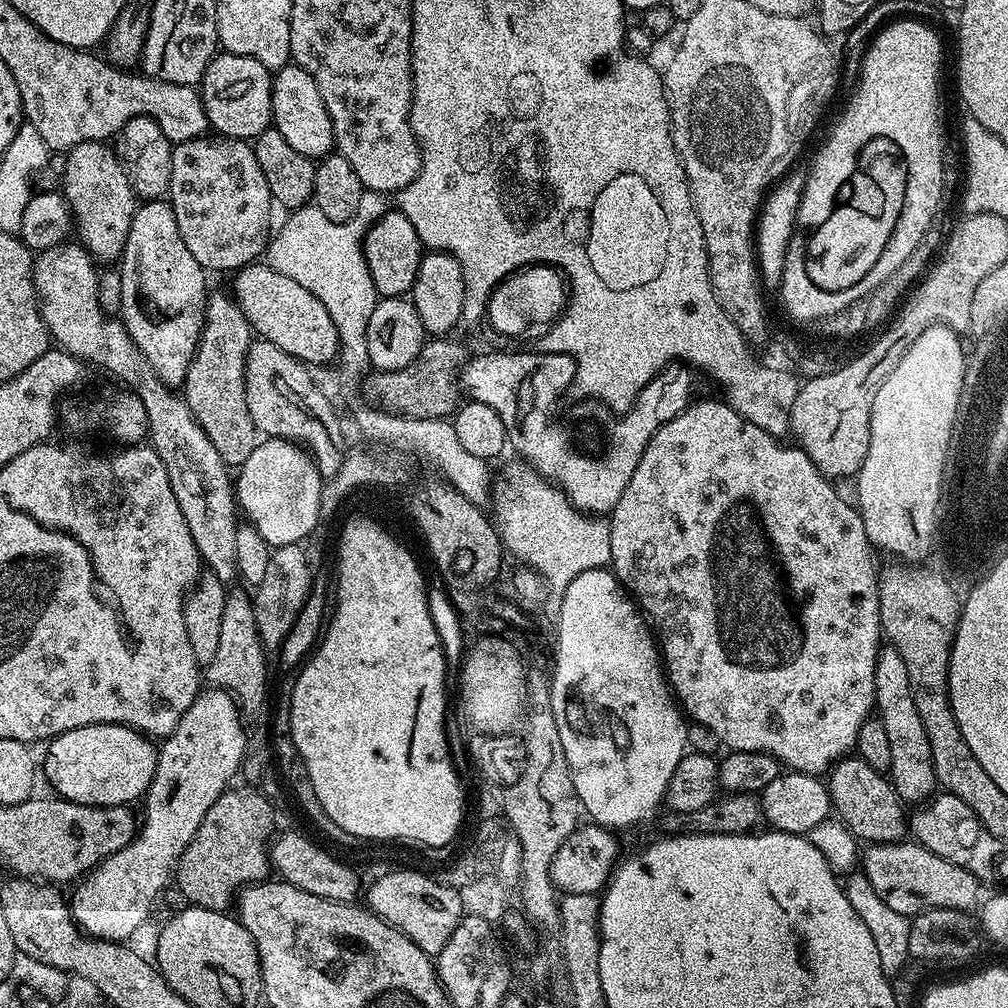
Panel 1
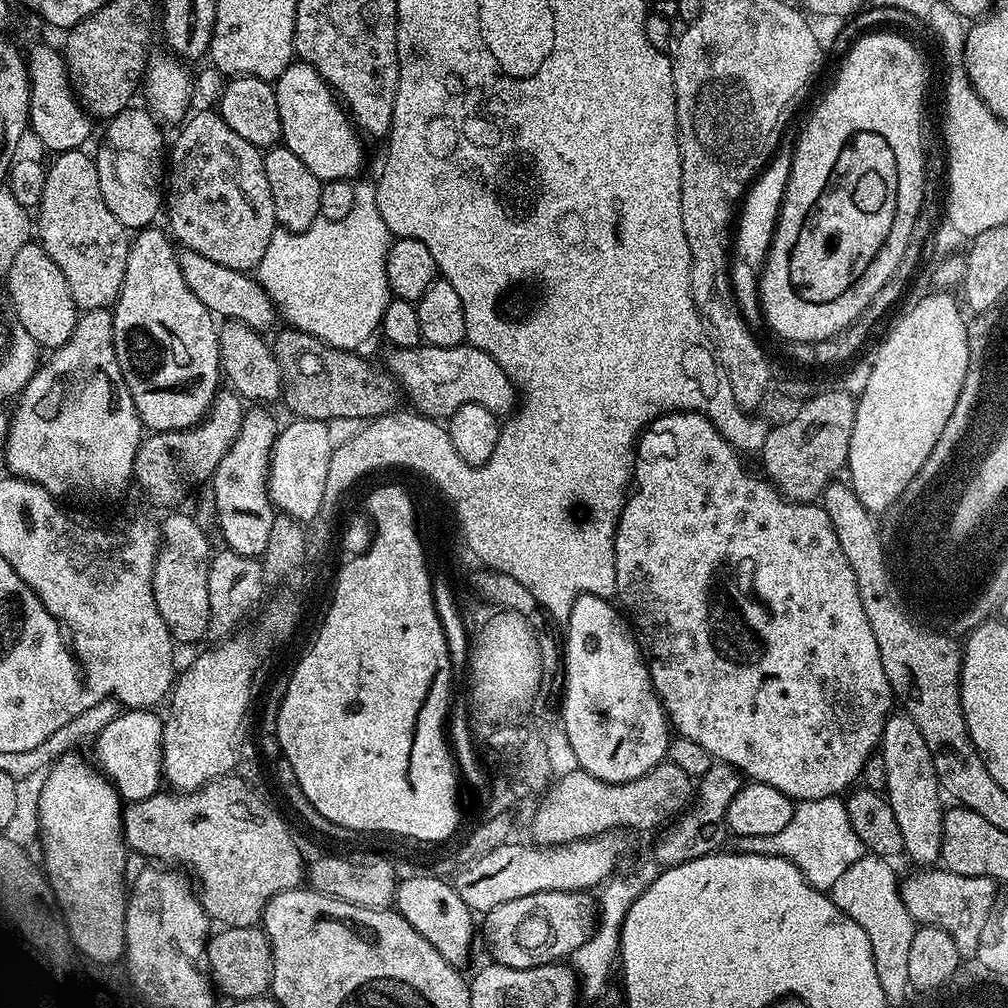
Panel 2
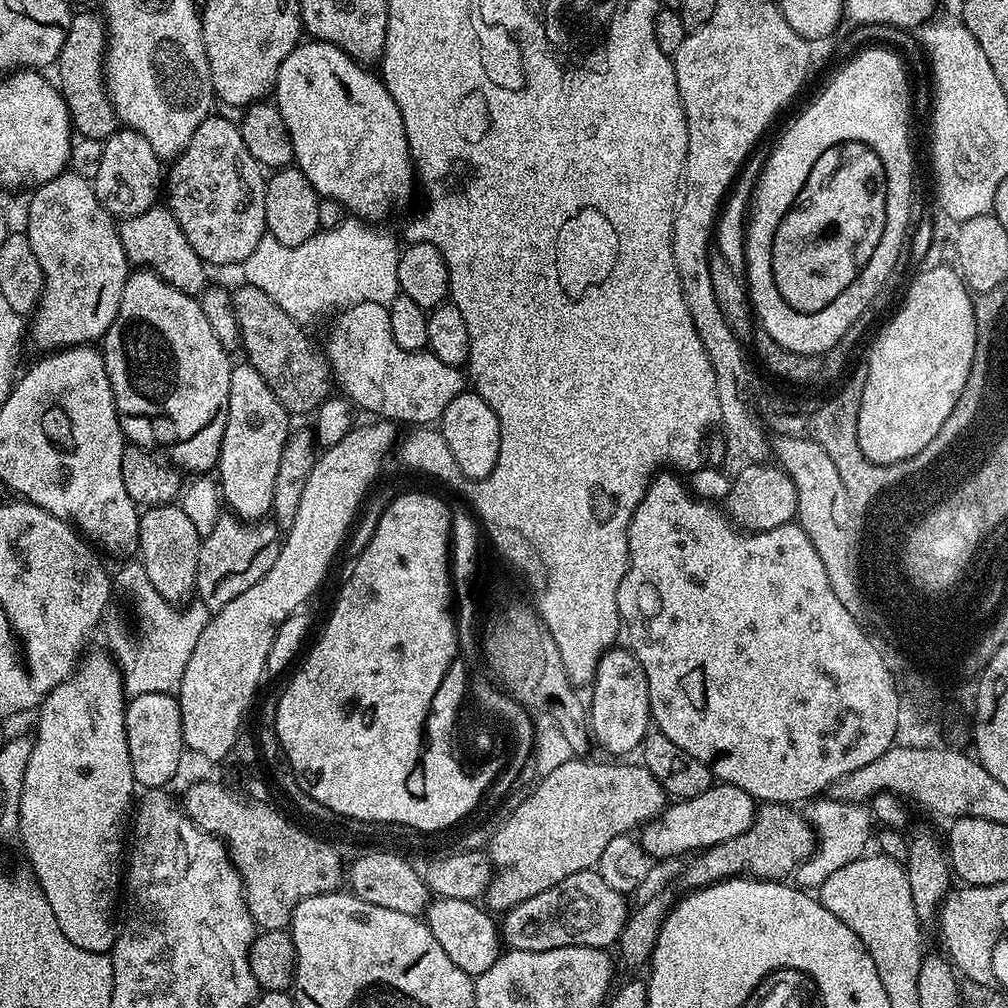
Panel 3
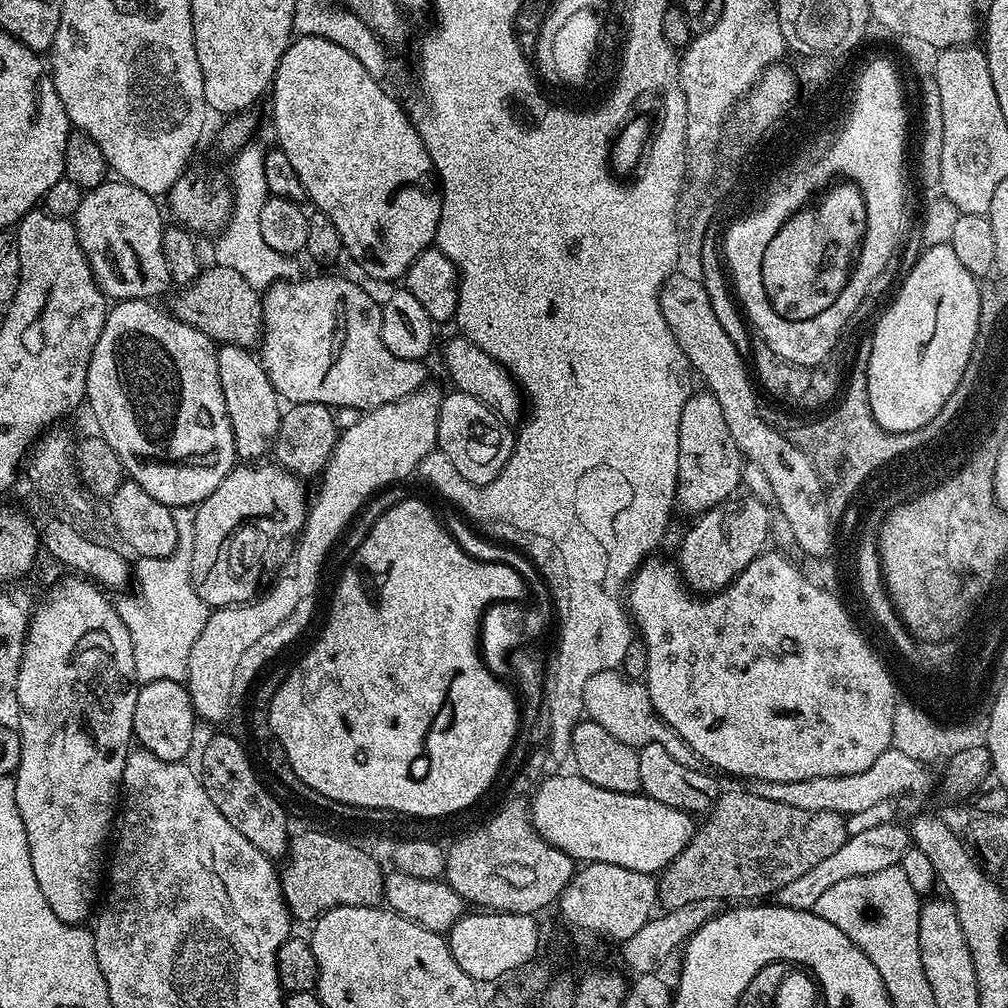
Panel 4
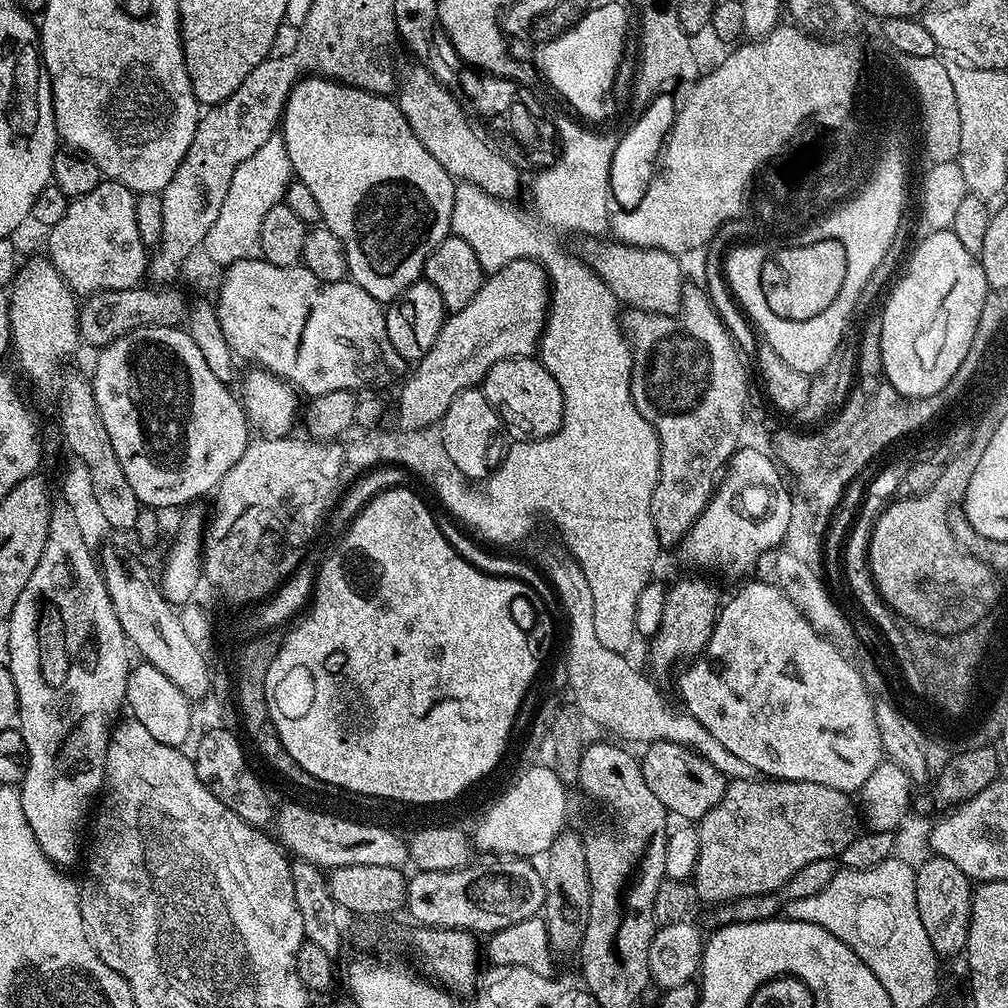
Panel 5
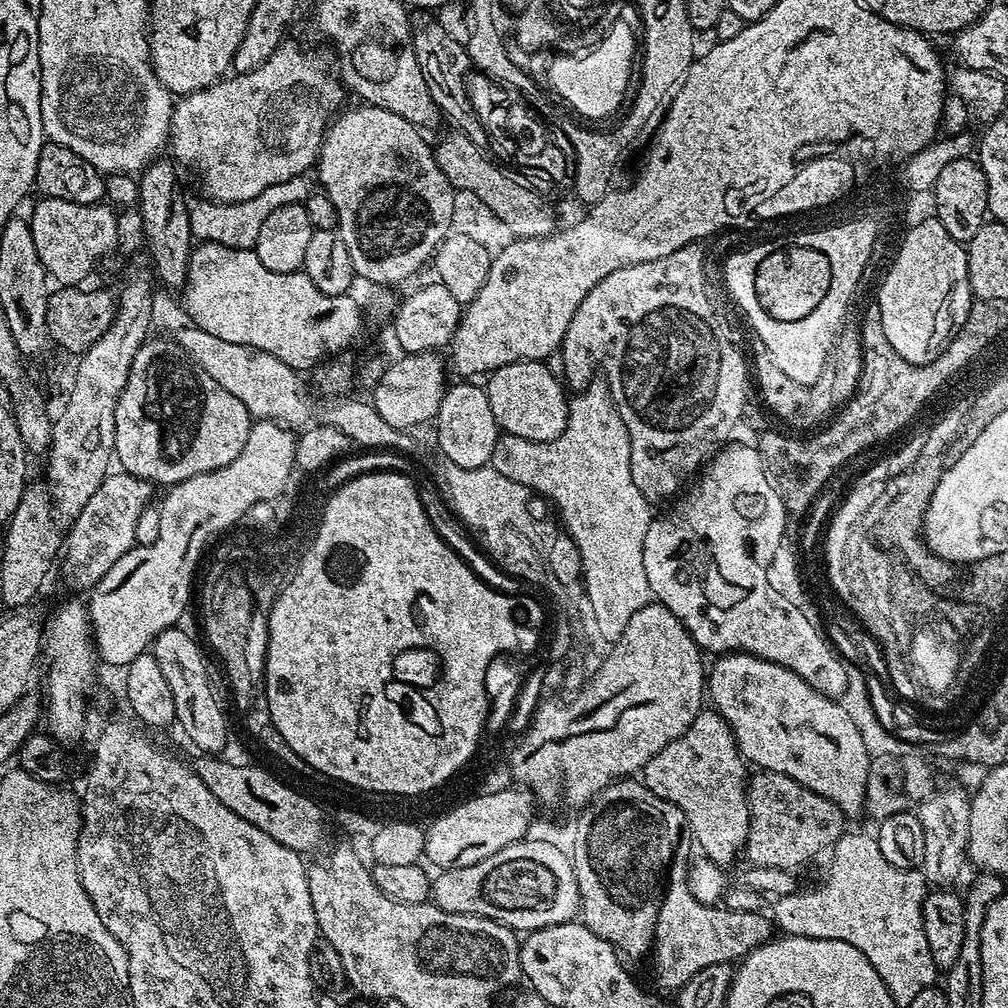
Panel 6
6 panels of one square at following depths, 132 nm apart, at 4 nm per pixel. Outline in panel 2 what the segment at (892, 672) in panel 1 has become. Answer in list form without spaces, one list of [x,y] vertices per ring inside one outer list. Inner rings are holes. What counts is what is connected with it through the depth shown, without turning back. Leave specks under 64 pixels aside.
[[[896,710],[889,715],[878,752],[886,762],[884,787],[890,809],[894,810],[895,819],[902,830],[903,855],[909,856],[916,866],[939,865],[946,811],[945,797],[942,795],[940,779],[932,761],[930,746],[926,738],[922,738],[918,722],[914,722],[908,711]]]

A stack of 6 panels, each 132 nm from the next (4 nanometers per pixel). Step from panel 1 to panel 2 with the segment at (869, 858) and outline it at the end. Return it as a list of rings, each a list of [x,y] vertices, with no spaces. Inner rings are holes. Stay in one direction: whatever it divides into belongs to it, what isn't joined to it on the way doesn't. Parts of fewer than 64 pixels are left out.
[[[924,866],[903,877],[900,893],[917,925],[946,930],[962,954],[975,953],[985,939],[988,911],[996,904],[997,881],[985,876],[954,874],[943,866]]]

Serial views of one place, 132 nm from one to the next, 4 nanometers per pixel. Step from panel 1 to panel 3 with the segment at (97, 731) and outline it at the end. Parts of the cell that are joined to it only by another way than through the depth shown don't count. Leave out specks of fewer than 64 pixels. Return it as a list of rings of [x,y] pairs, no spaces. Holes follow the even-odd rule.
[[[170,693],[138,694],[124,709],[126,742],[132,759],[132,773],[144,790],[160,790],[177,779],[179,759],[185,752],[180,701]]]

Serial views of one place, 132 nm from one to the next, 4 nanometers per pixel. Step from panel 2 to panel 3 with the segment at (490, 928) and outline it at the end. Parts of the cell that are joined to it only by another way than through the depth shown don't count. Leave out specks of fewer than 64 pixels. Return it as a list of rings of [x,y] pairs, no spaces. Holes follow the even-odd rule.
[[[595,869],[579,871],[550,890],[508,909],[500,924],[501,937],[511,949],[552,950],[562,946],[607,949],[619,941],[625,928],[630,915],[626,901],[627,897],[610,888]]]

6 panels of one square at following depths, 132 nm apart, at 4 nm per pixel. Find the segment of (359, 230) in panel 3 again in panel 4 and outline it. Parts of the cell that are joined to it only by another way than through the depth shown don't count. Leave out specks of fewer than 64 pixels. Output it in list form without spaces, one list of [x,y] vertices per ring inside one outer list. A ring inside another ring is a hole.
[[[249,142],[235,153],[236,161],[232,164],[232,176],[230,175],[230,187],[232,189],[232,217],[224,231],[215,237],[216,257],[215,263],[227,266],[229,270],[235,270],[242,274],[250,286],[257,290],[266,290],[271,284],[279,284],[282,280],[292,280],[297,275],[296,260],[291,256],[278,254],[278,250],[270,250],[262,239],[262,226],[260,215],[264,201],[270,193],[266,186],[266,155],[265,145]]]

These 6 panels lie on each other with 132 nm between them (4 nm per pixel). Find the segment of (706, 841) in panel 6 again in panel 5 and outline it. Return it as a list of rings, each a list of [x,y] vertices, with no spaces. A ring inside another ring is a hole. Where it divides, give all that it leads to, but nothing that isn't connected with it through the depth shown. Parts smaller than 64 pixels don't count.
[[[659,740],[656,744],[649,744],[643,749],[644,756],[640,760],[640,769],[642,778],[646,778],[646,786],[650,786],[650,791],[662,806],[667,808],[673,817],[681,816],[684,822],[699,822],[700,819],[710,811],[712,807],[722,798],[726,787],[724,776],[710,766],[710,762],[703,760],[700,755],[691,748],[684,748],[681,744],[674,742],[662,742]]]

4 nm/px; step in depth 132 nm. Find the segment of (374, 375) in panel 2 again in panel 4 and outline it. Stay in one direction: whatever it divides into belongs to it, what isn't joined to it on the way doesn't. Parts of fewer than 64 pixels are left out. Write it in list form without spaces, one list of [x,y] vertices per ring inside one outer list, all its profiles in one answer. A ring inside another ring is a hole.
[[[213,263],[211,267],[205,267],[196,277],[196,281],[177,291],[180,293],[173,298],[170,305],[172,315],[202,330],[202,334],[209,336],[217,345],[233,344],[239,348],[255,349],[264,330],[264,305],[261,293],[254,286],[250,286],[250,282],[246,282],[246,278],[242,278],[242,274],[237,274],[235,270],[229,270],[227,266],[218,263]]]

